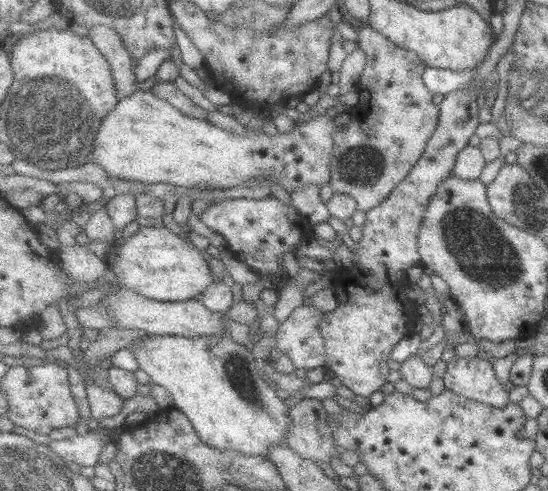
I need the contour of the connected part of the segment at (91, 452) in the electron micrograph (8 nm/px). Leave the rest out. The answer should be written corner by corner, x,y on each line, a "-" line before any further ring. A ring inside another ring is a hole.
88,431
85,435
77,435
73,438
62,440
50,440
47,445
63,458
67,463
75,462
81,466
98,465
100,452
104,448
104,443
98,435

